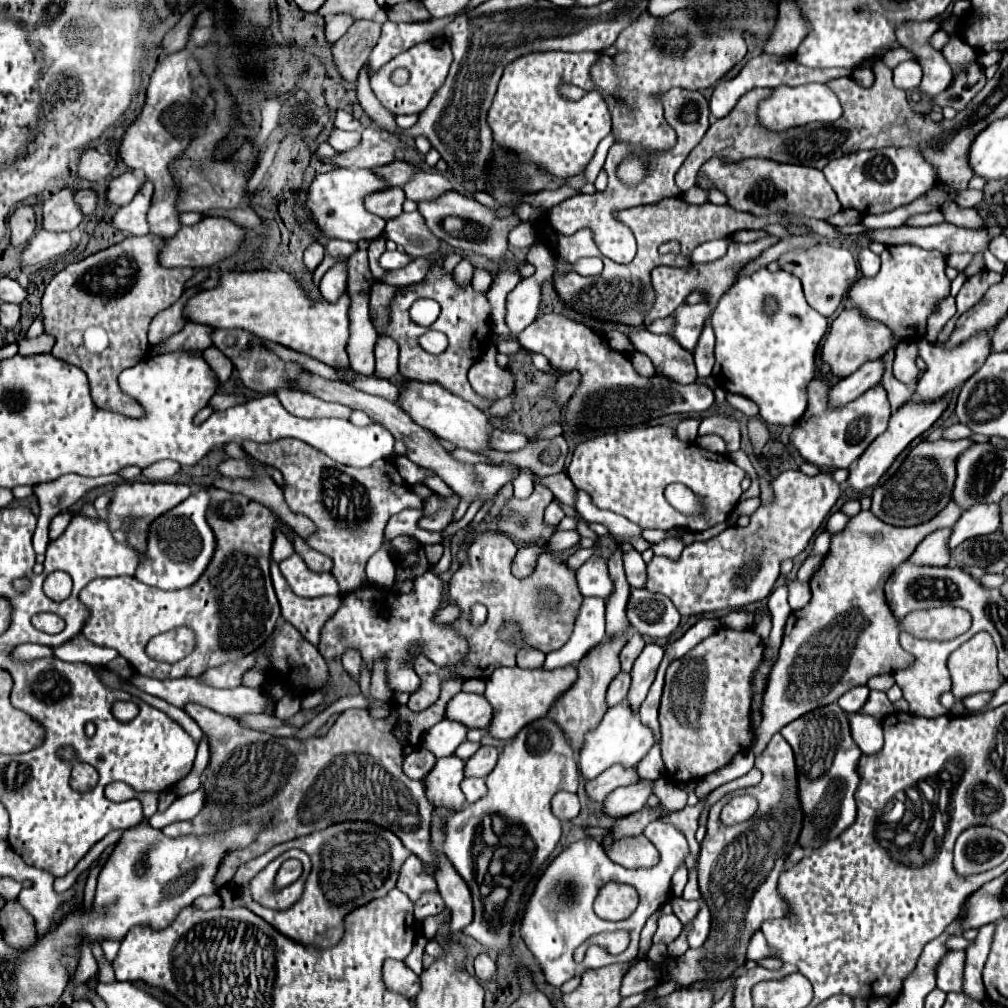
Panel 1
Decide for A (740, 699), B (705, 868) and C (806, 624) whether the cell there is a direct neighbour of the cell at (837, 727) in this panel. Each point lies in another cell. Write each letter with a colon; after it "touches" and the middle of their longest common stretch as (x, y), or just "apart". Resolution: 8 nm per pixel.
A: apart
B: touches (797, 785)
C: touches (807, 712)

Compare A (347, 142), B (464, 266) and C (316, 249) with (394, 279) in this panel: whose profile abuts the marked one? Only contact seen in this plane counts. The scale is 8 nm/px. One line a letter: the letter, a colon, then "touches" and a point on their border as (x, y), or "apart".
A: apart
B: apart
C: apart

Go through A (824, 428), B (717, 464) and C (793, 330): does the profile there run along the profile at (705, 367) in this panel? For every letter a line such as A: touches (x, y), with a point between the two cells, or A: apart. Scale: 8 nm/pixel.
A: apart
B: apart
C: touches (713, 343)

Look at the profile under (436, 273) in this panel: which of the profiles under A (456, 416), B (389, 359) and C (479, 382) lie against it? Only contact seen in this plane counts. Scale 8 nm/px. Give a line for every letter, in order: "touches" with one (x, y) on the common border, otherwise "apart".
A: touches (450, 391)
B: touches (398, 348)
C: touches (471, 385)

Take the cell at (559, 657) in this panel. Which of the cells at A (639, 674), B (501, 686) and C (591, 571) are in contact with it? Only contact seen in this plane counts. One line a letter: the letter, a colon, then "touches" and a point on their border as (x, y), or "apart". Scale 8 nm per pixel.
A: apart
B: touches (560, 666)
C: touches (595, 595)

